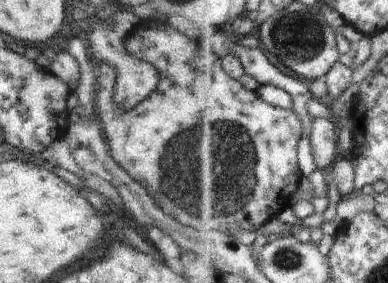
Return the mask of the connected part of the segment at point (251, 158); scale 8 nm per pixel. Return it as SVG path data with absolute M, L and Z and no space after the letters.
M144 19L140 24L135 25L130 31L130 35L124 39L124 47L126 51L133 55L136 59L149 63L156 71L162 71L162 81L158 83L158 89L150 94L150 97L144 99L132 107L128 111L124 111L122 107L116 105L116 80L117 72L114 67L110 67L106 63L96 66L96 102L94 107L98 112L96 119L102 125L103 135L106 138L109 153L112 159L120 165L136 183L145 187L154 203L164 211L169 217L172 217L181 225L190 227L195 231L216 231L222 234L236 234L240 231L256 231L259 226L276 218L278 214L284 213L288 207L293 207L290 204L291 195L294 195L299 190L300 181L304 173L299 159L299 146L303 140L304 127L303 122L298 114L293 110L286 110L282 107L277 107L267 103L264 97L260 96L257 90L248 91L240 81L232 78L230 74L224 70L223 59L214 53L206 52L206 49L199 47L198 40L195 34L184 25L172 20L171 22L163 23L160 20Z

